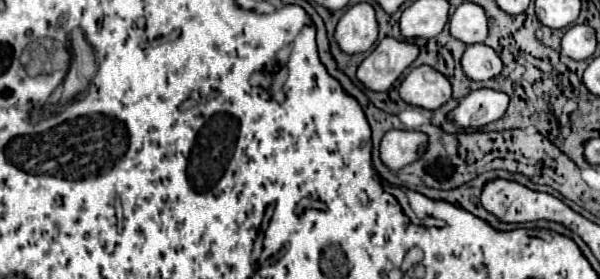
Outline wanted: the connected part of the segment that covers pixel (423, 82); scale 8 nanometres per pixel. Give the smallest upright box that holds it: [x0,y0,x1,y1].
[398,66,452,110]

